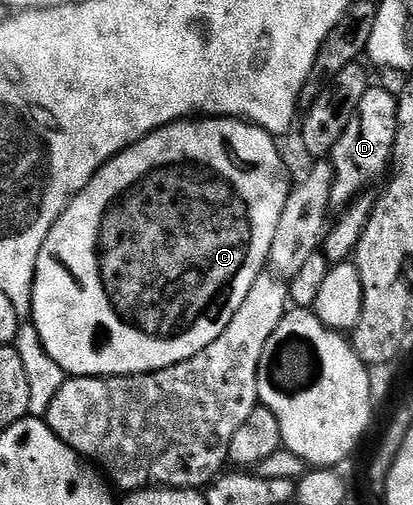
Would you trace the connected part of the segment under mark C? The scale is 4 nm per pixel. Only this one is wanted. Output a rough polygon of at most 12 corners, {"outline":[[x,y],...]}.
{"outline":[[166,124],[41,246],[68,377],[221,338],[292,189],[270,132]]}

